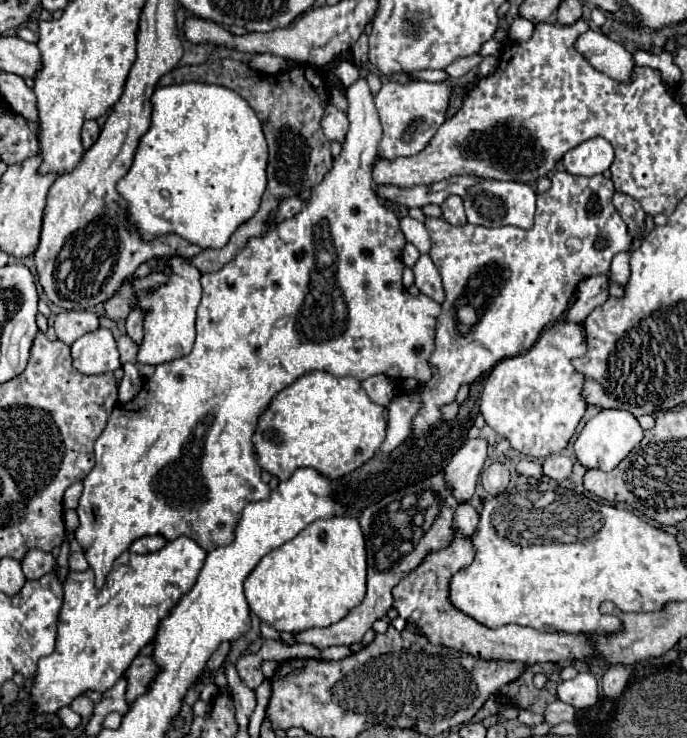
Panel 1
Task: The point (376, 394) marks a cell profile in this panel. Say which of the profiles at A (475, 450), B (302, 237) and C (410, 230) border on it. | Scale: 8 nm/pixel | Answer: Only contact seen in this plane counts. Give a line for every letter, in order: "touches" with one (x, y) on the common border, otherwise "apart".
A: apart
B: touches (383, 375)
C: apart

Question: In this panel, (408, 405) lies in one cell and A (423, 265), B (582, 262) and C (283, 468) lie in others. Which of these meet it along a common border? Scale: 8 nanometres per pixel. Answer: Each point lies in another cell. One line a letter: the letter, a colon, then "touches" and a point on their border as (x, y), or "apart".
A: apart
B: touches (417, 412)
C: touches (385, 434)

